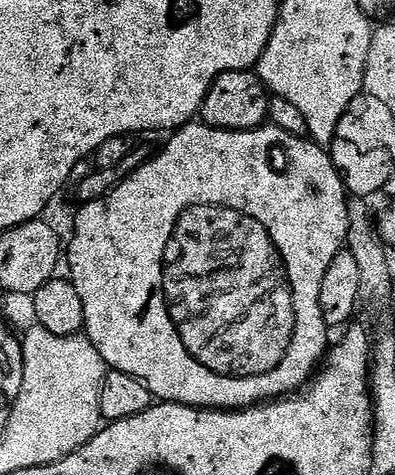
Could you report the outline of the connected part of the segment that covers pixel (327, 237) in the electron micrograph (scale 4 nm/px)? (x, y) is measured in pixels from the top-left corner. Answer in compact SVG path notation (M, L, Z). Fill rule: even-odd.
M192 122L178 129L168 140L171 141L164 146L163 152L157 153L156 156L154 153L146 164L142 164L132 176L127 176L123 179L107 196L102 196L100 200L89 202L78 209L80 212L75 216L75 229L71 232L71 245L68 248L66 245L65 248L65 268L71 271L69 273L70 282L77 290L77 294L81 294L81 306L85 306L83 332L87 339L93 342L97 354L101 354L101 358L105 361L110 371L120 372L121 374L133 374L133 378L137 378L141 382L145 382L145 386L149 386L151 395L156 401L165 404L184 404L190 408L197 409L238 410L277 400L286 397L288 394L298 393L316 375L317 369L324 363L329 351L329 343L327 344L329 329L323 320L321 306L319 305L321 278L325 278L325 270L329 270L329 262L333 262L333 258L337 258L337 254L344 251L347 243L347 231L349 230L349 210L347 209L349 193L343 184L341 174L331 160L330 151L326 147L316 144L310 138L294 136L274 126L264 126L262 128L254 128L253 130L245 130L244 132L230 132L220 128L211 128L208 124L202 122ZM274 152L287 152L288 164L284 172L278 172L275 169L275 164L271 161L271 155Z

